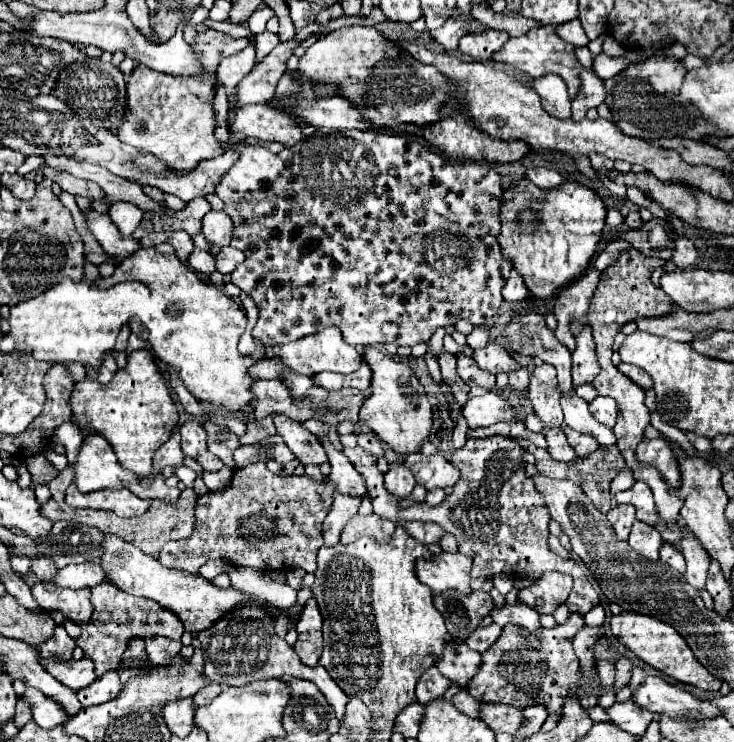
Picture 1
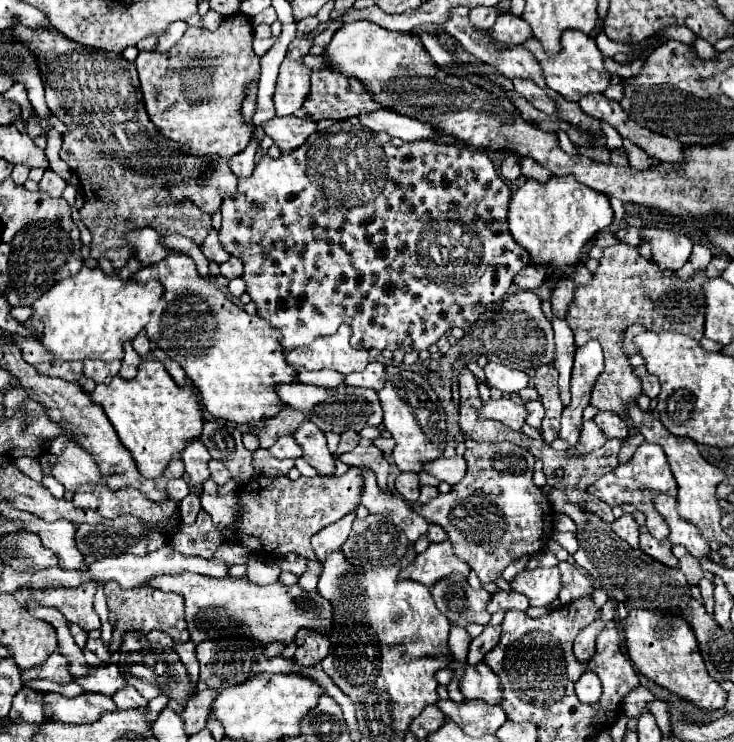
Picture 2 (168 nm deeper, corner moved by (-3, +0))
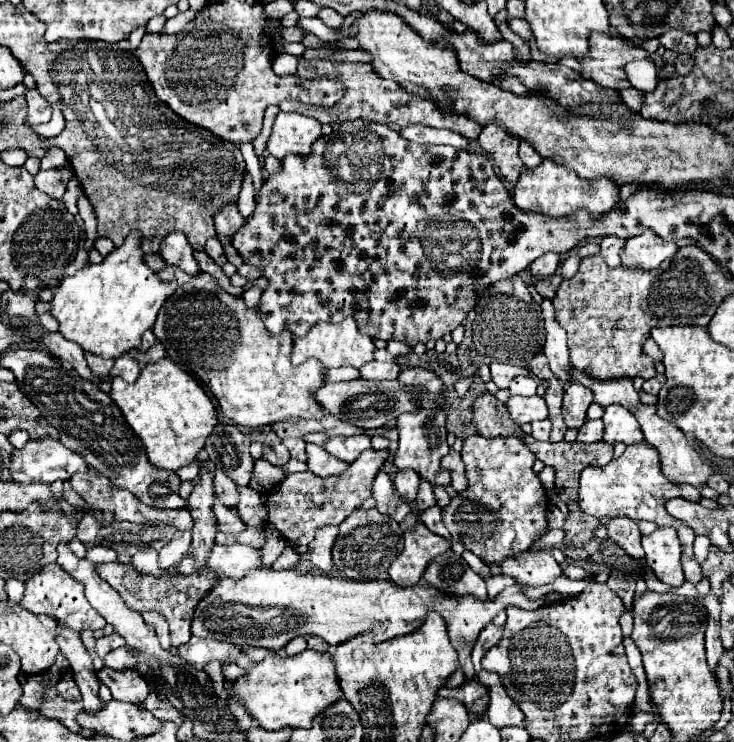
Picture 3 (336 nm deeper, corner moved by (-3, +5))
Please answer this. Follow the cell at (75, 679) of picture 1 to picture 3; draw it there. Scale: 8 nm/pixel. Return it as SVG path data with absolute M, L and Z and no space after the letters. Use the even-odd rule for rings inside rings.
M104 667L96 675L98 675L100 683L108 685L108 689L112 691L112 697L118 699L118 701L140 703L148 695L148 691L150 691L148 683L134 669L114 671L110 667Z

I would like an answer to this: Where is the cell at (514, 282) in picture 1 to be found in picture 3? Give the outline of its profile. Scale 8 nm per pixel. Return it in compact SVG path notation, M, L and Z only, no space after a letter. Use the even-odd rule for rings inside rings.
M546 253L546 255L542 255L540 259L536 259L536 261L530 265L528 273L530 273L532 279L544 279L544 277L548 277L548 275L552 275L552 273L556 271L558 263L560 263L560 255L556 255L556 253Z

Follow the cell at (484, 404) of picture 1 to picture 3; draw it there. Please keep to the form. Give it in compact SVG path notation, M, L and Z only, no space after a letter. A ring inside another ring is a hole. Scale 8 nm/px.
M532 395L532 397L510 397L506 401L506 409L508 409L510 417L518 425L548 417L548 407L546 407L546 403L544 403L544 399L540 395Z

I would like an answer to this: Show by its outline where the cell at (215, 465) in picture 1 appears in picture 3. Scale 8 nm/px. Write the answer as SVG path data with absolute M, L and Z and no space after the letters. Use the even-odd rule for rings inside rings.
M216 467L214 473L214 493L220 497L220 501L234 509L238 503L238 491L236 491L236 483L232 483L232 479L228 479L228 475L224 475L224 471L220 471L220 467Z

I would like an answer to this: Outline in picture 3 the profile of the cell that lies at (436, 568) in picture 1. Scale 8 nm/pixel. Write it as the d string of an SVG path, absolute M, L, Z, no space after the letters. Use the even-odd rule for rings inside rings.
M420 521L412 531L406 531L404 539L404 551L388 569L390 579L400 587L416 585L422 579L428 563L438 555L444 555L444 551L450 551L450 541L428 531Z

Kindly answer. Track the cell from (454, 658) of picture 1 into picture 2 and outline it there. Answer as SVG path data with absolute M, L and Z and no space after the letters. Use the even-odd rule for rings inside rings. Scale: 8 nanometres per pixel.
M480 662L478 666L466 668L460 682L460 690L464 698L478 698L492 706L500 706L500 700L502 700L500 678L496 678L496 674L484 662Z

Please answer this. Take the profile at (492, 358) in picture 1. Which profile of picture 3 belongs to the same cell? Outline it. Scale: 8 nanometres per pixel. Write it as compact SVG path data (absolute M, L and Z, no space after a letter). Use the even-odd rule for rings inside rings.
M490 363L490 373L492 373L492 381L496 383L498 389L508 389L510 381L518 375L530 375L528 369L524 367L514 367L514 365L508 365L508 363Z

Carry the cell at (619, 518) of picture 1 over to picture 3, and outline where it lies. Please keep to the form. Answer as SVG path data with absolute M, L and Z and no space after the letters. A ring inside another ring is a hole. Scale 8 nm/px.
M616 517L610 519L606 523L608 529L608 537L612 541L616 541L624 551L628 551L630 557L634 559L642 559L644 557L644 549L640 545L640 529L638 529L638 521L636 519L628 519L628 517Z

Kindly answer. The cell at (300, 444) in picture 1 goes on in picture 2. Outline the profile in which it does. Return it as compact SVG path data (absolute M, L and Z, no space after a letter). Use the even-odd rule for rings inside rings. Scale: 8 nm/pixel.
M304 422L296 432L294 432L294 438L296 442L302 446L304 450L304 460L316 468L318 474L322 476L332 476L336 472L336 466L334 466L334 456L328 452L328 446L326 446L326 438L324 438L324 432L312 424L312 422Z

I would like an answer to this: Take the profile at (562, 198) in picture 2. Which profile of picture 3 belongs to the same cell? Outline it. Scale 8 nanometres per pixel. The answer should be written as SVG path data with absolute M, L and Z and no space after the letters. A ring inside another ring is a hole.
M544 159L536 169L524 169L518 183L516 183L516 207L528 213L540 213L552 219L574 215L576 211L584 209L594 219L600 219L618 203L618 187L610 179L596 179L584 181L574 171L566 169L564 165L556 165L554 161Z

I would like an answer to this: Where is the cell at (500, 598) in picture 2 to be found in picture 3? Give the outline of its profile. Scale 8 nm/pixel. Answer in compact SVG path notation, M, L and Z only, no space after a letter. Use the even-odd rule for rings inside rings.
M490 575L486 577L486 587L488 587L488 599L494 599L500 591L504 591L506 587L514 585L516 581L512 577L506 575Z

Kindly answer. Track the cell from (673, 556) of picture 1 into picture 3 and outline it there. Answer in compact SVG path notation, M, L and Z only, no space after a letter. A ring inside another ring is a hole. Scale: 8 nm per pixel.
M646 441L636 443L636 445L628 445L626 451L618 459L612 459L604 467L588 467L580 475L578 503L584 513L594 515L594 517L632 517L632 519L646 519L646 521L650 521L650 513L656 513L658 527L664 527L664 525L676 527L678 539L682 543L682 567L684 567L686 581L698 583L702 579L702 569L692 553L694 531L690 527L686 527L684 523L678 523L676 519L672 519L664 509L664 501L675 497L699 502L701 494L691 485L676 487L674 483L670 483L660 471L658 451L652 449Z

